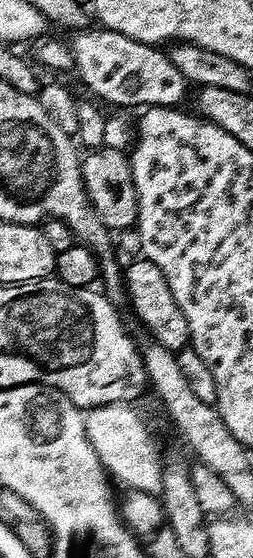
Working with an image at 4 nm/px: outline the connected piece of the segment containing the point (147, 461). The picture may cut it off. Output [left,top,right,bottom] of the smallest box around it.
[83,403,163,492]

